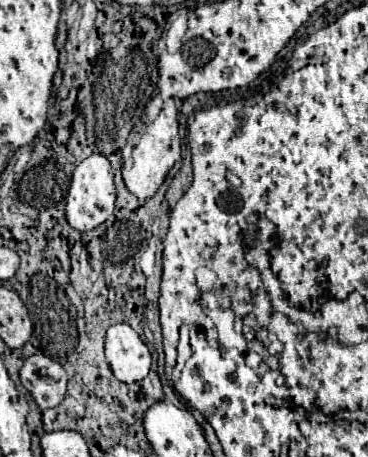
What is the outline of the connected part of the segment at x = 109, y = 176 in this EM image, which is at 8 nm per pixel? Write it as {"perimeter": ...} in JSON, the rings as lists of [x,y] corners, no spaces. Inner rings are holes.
{"perimeter":[[[91,154],[89,158],[81,160],[73,172],[69,194],[67,194],[67,208],[65,216],[69,224],[81,232],[93,230],[95,226],[103,224],[115,208],[115,184],[113,184],[113,170],[105,154]]]}

